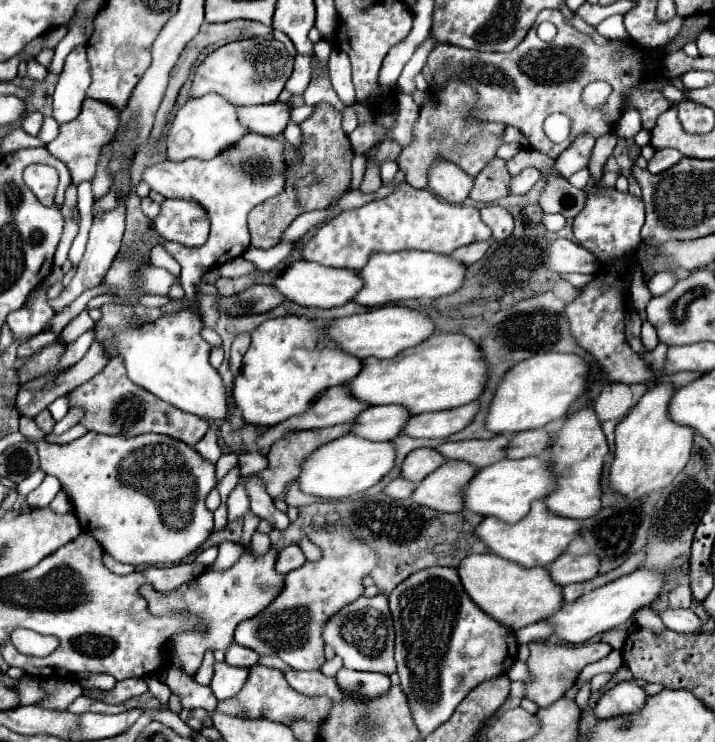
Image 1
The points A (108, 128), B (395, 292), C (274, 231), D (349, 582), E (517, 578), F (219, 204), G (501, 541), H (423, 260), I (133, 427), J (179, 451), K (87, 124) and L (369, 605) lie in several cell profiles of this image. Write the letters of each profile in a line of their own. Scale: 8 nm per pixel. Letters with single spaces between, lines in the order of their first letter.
A K
B H
C
D
E
F
G
I
J
L

